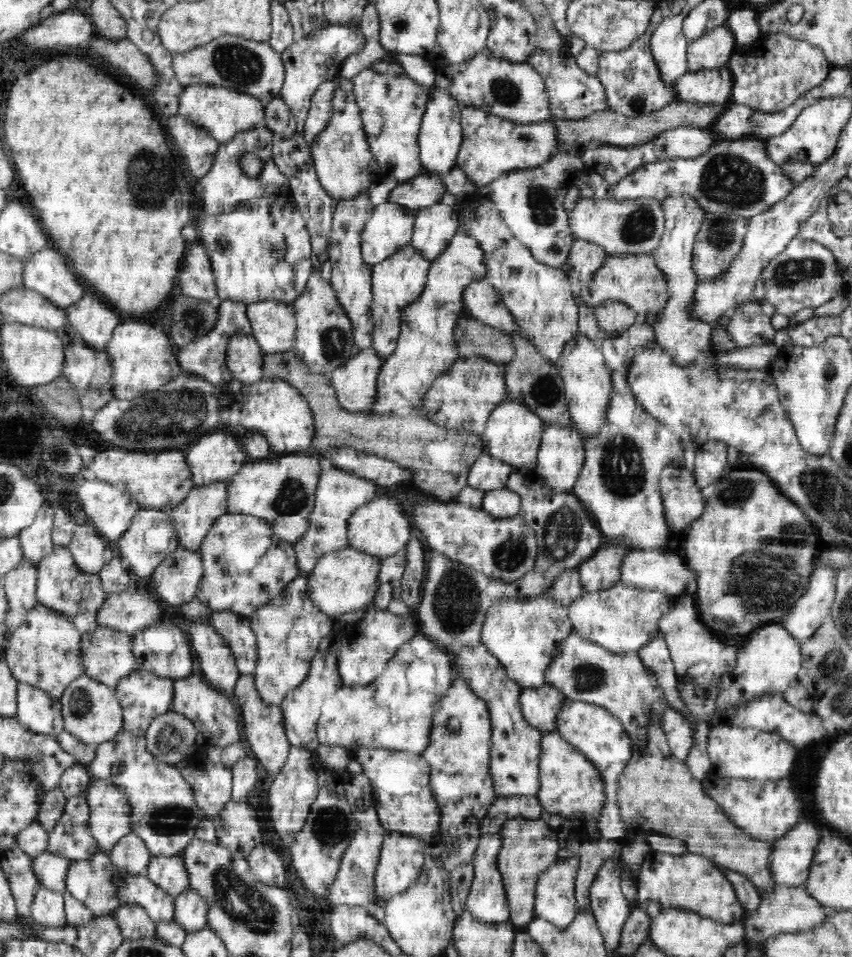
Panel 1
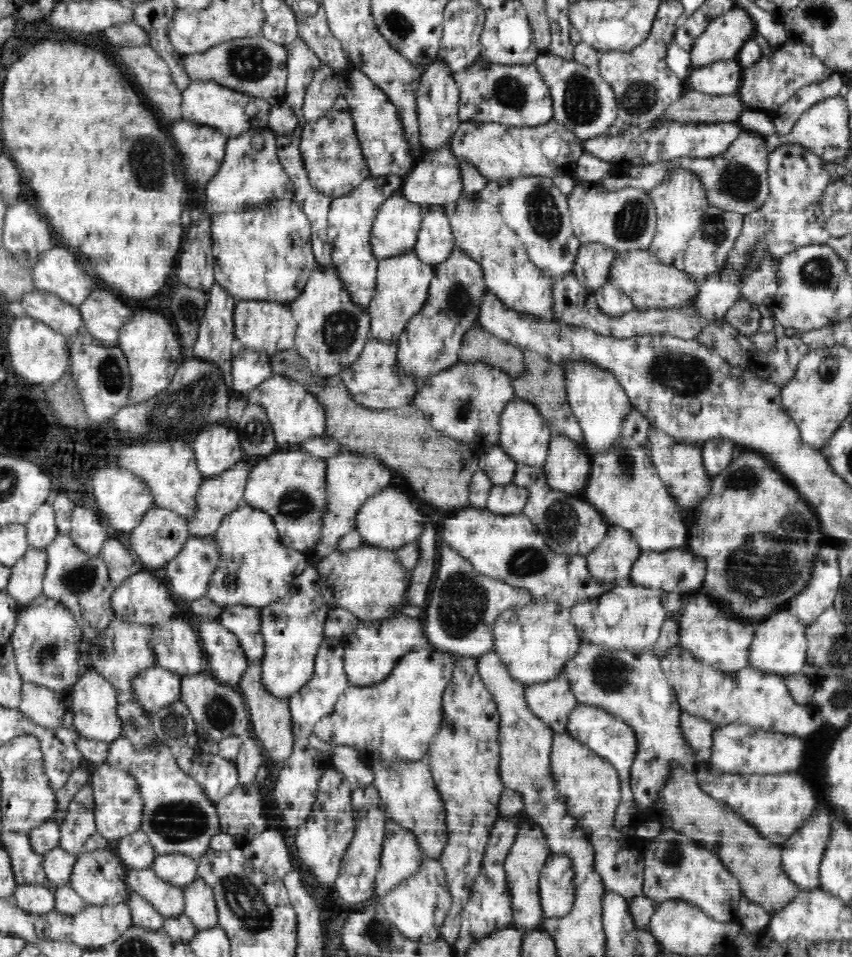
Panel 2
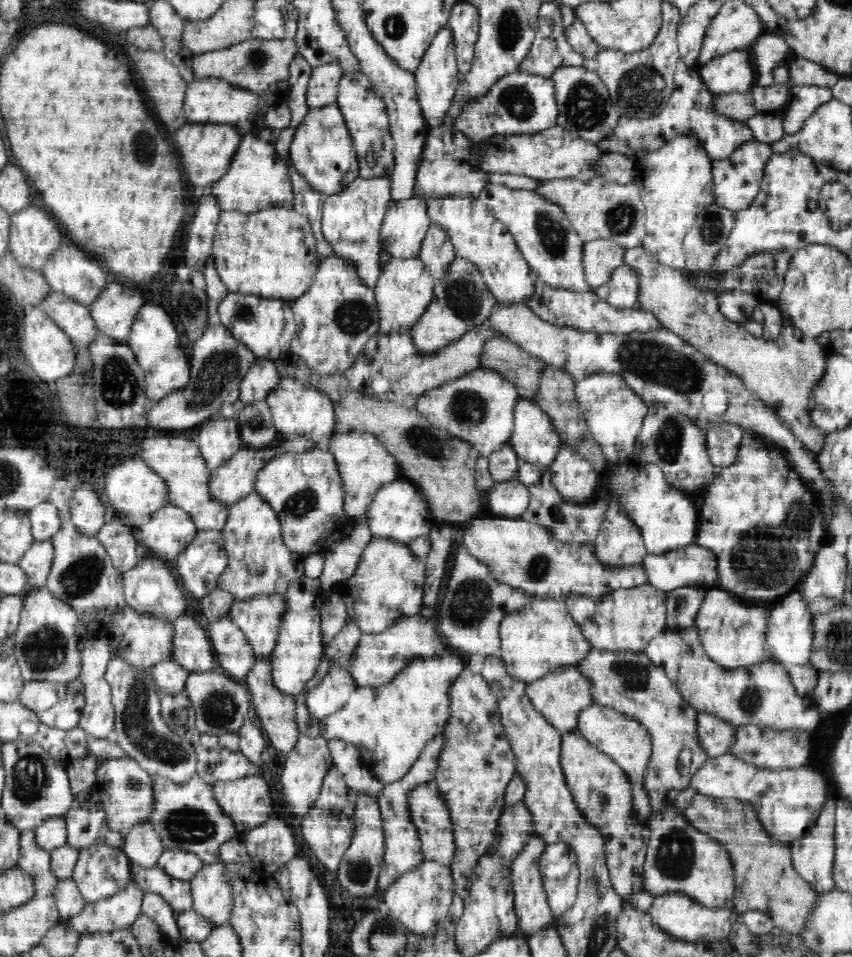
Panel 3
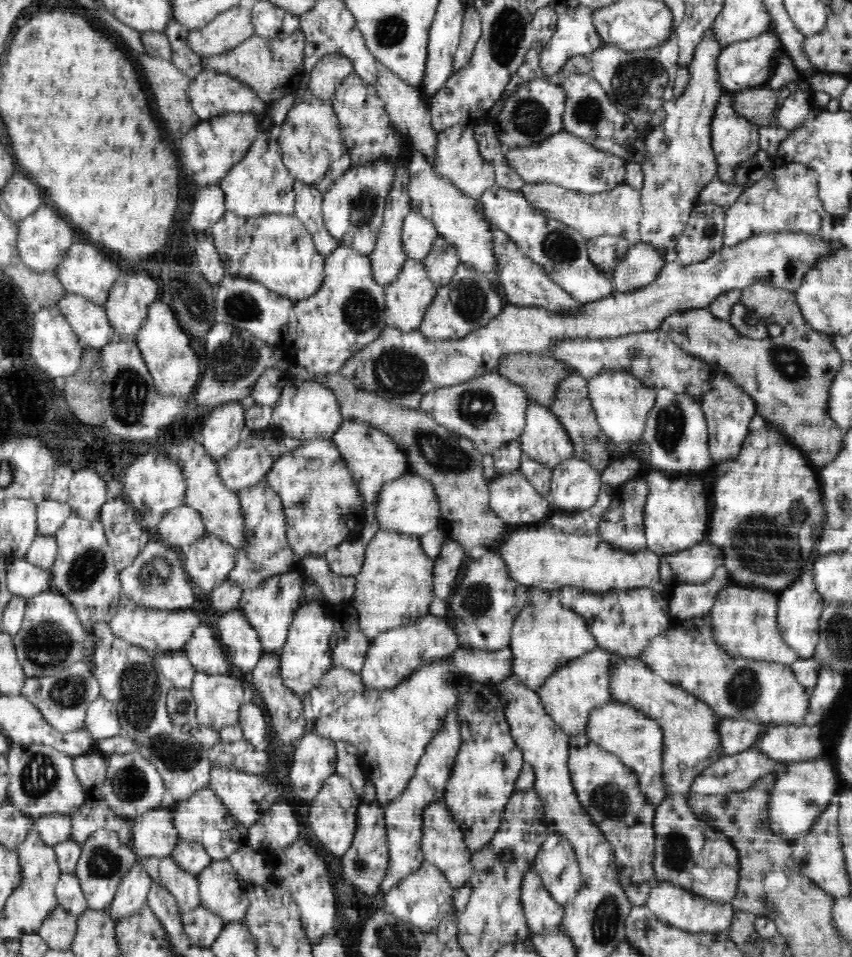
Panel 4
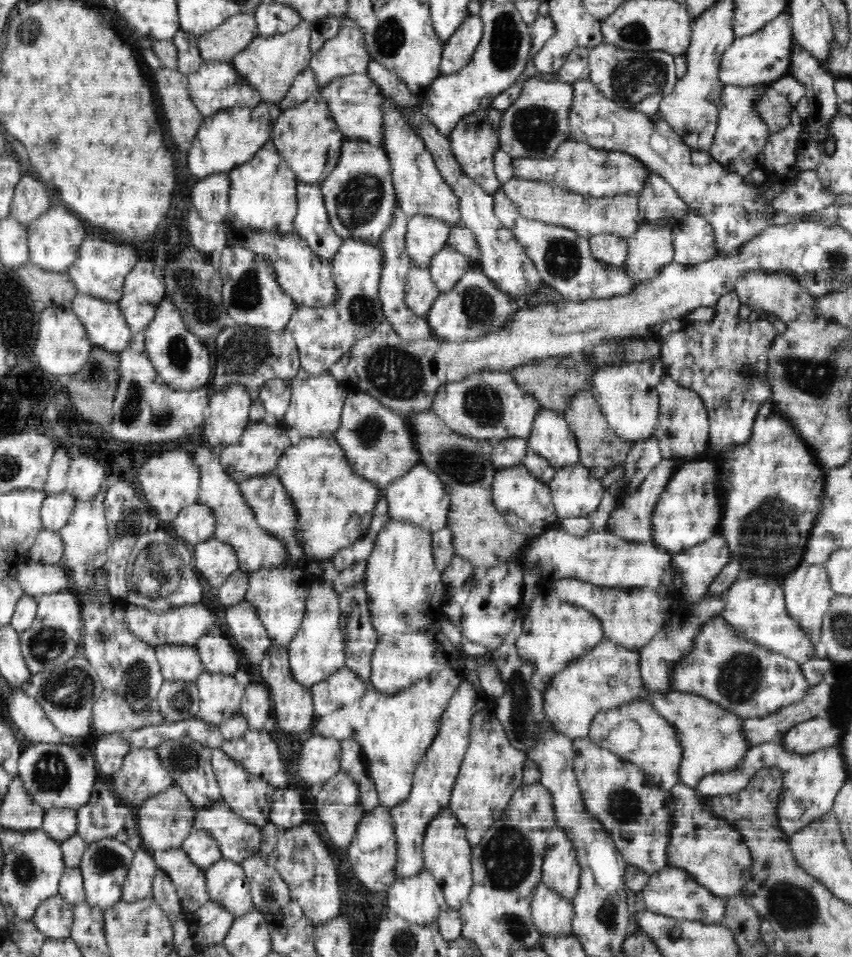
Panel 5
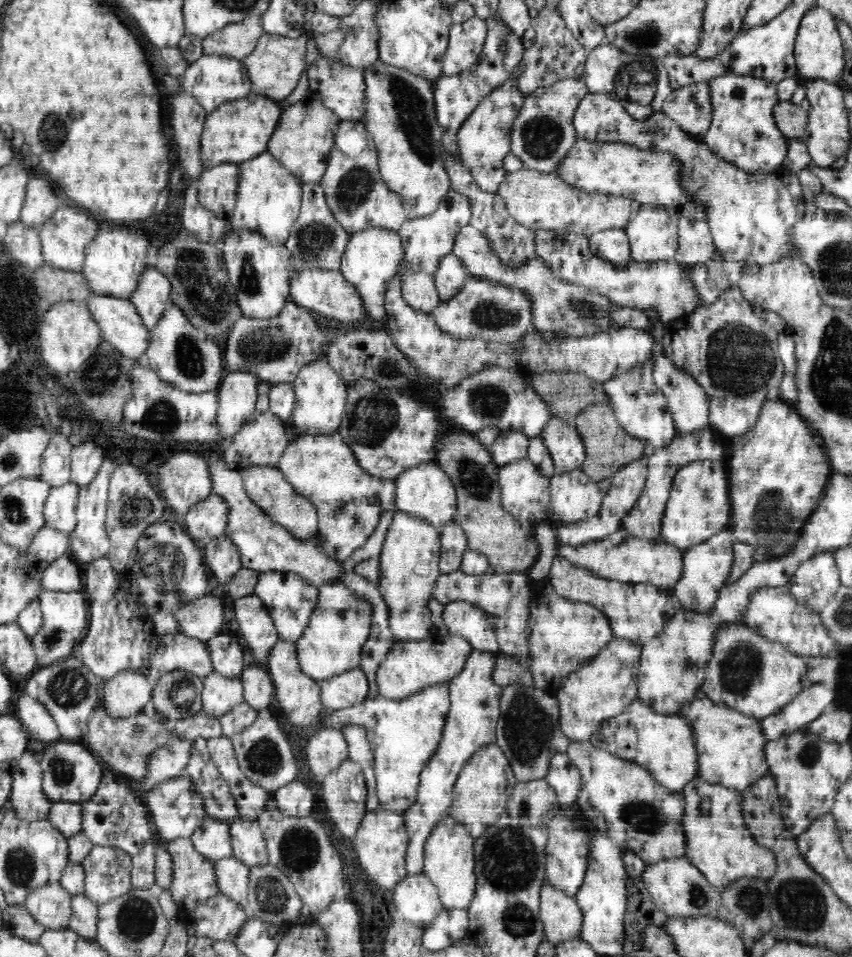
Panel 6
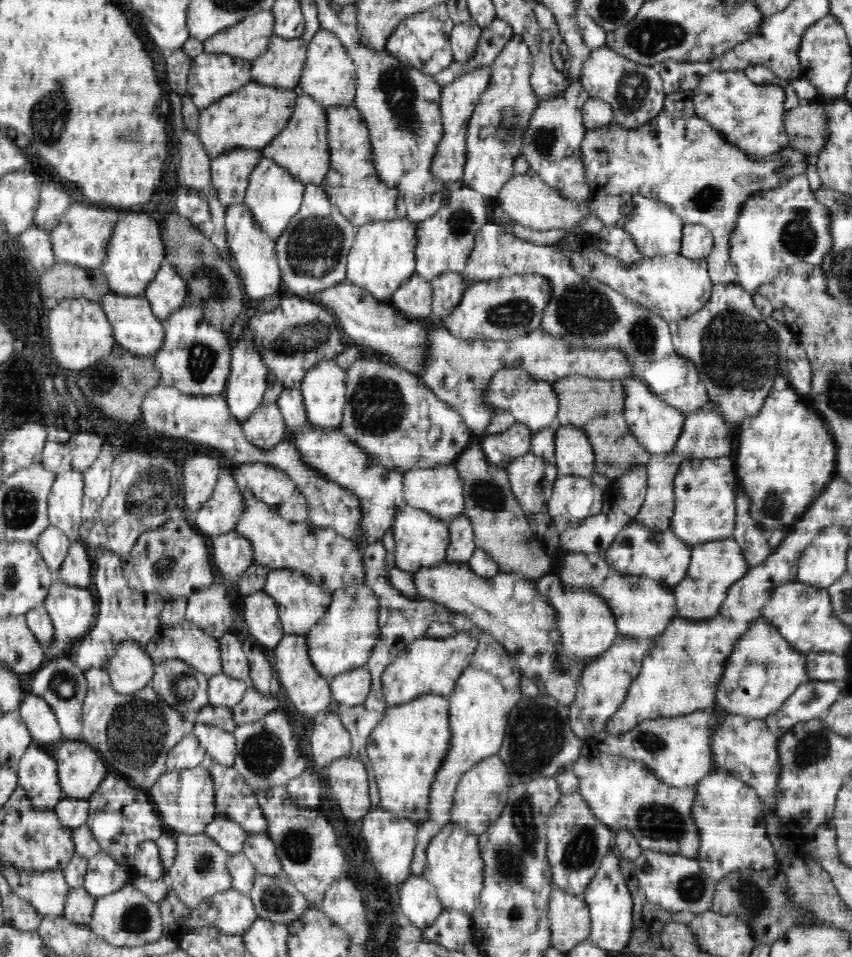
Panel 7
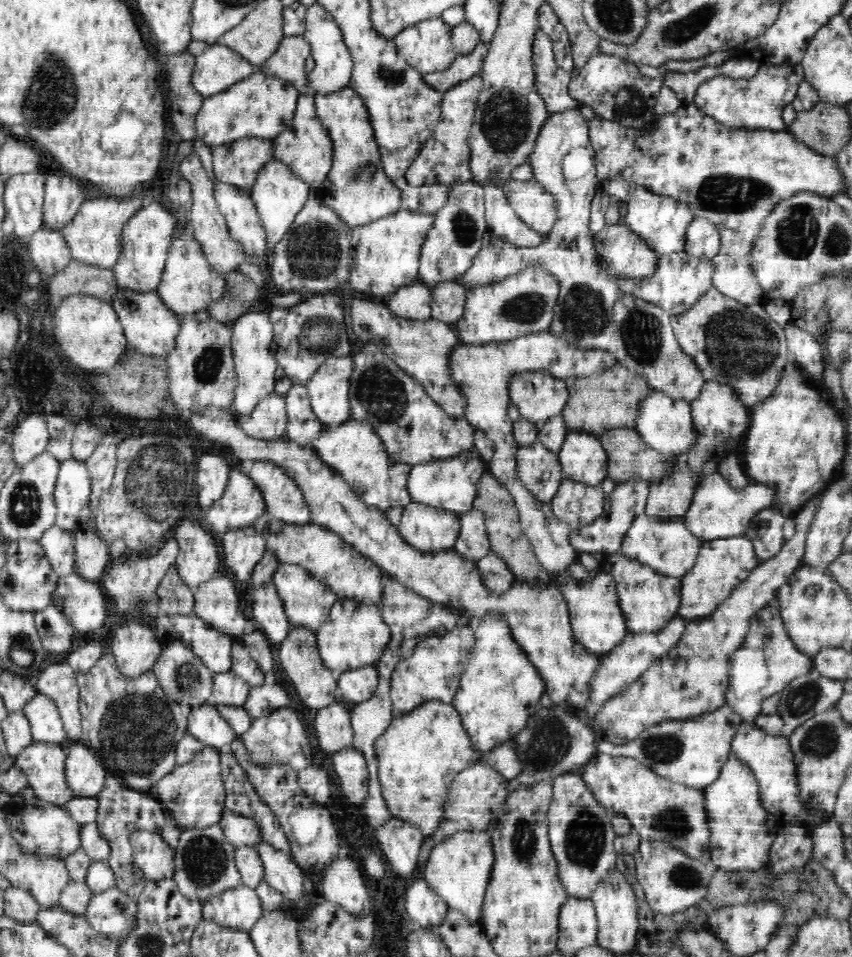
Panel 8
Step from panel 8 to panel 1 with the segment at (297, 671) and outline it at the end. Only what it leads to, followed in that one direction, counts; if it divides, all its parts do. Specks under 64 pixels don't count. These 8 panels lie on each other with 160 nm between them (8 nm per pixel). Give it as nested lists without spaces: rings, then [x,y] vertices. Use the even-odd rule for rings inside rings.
[[[241,675],[236,681],[232,696],[240,704],[239,710],[242,710],[242,720],[244,720],[244,736],[246,736],[246,740],[250,744],[250,750],[256,756],[255,759],[266,768],[266,772],[270,775],[277,775],[286,764],[291,749],[290,742],[285,734],[281,707],[269,705],[262,700],[262,697],[257,692],[253,675]]]

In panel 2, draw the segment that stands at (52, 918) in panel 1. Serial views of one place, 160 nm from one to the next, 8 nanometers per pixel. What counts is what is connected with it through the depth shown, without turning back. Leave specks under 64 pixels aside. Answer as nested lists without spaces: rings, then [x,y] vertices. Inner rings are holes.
[[[17,885],[11,899],[20,909],[34,914],[46,914],[55,910],[55,893],[39,885]]]

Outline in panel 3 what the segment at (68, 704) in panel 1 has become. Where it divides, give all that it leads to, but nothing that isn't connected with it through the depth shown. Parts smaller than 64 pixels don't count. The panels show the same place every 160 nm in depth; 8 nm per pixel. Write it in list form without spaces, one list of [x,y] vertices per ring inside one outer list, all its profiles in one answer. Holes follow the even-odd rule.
[[[89,637],[82,651],[82,665],[79,676],[82,684],[85,686],[86,704],[79,720],[79,728],[82,728],[89,738],[107,739],[116,728],[110,685],[105,676],[108,662],[112,657],[110,642],[106,638]]]

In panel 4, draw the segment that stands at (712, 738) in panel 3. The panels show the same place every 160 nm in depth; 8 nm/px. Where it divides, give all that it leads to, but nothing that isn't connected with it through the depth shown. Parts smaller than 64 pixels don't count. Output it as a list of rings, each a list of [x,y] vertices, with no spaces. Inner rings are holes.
[[[721,718],[719,725],[718,733],[722,737],[724,752],[728,755],[735,755],[753,747],[758,736],[768,732],[773,727],[772,725],[760,725],[756,722],[736,718]]]

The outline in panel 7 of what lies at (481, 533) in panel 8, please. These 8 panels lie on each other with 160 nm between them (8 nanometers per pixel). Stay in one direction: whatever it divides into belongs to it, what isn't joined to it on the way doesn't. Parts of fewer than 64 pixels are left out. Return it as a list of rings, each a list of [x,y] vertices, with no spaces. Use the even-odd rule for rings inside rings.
[[[462,514],[451,521],[448,528],[449,545],[445,560],[453,564],[468,563],[477,549],[471,521]]]

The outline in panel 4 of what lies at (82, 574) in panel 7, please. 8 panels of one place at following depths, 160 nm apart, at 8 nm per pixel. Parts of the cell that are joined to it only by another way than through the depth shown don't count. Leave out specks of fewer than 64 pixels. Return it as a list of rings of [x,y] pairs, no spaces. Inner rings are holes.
[[[25,558],[16,559],[7,566],[8,591],[28,600],[38,594],[53,591],[50,569],[34,566]]]

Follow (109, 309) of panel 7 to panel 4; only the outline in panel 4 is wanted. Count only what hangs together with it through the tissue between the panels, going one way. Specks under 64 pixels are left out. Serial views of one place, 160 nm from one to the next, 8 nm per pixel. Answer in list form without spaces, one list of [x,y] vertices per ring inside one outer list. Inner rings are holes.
[[[66,293],[58,308],[86,349],[103,349],[118,336],[105,313],[105,305],[97,305],[77,294]]]

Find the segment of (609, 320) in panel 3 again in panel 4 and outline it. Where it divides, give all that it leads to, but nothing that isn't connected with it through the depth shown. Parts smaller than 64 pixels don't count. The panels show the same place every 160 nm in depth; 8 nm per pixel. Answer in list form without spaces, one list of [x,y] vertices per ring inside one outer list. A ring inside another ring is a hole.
[[[484,215],[483,218],[487,219],[491,233],[494,235],[495,259],[499,260],[500,267],[499,281],[502,283],[504,294],[511,305],[540,306],[550,312],[562,312],[562,310],[578,308],[579,302],[572,299],[570,294],[560,285],[550,280],[542,266],[537,265],[536,262],[521,253],[520,247],[509,237],[509,234],[502,232],[487,216]]]

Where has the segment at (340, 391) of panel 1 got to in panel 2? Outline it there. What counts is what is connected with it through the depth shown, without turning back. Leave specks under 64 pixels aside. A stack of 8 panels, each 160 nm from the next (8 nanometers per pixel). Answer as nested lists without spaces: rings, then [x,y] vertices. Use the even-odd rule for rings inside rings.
[[[377,339],[369,340],[362,349],[360,356],[347,369],[339,374],[353,401],[357,405],[368,409],[396,409],[413,403],[414,395],[423,382],[412,376],[398,376],[396,342],[388,342]]]

